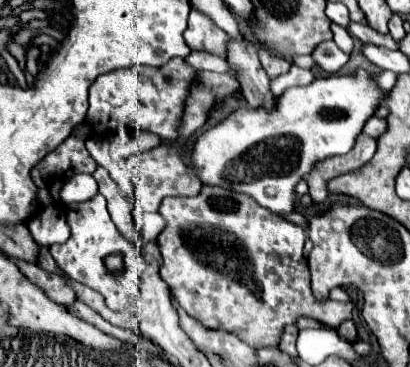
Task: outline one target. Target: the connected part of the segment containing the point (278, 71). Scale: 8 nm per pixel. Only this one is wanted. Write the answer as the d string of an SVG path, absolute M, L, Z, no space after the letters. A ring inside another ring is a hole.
M264 47L258 49L258 57L260 57L260 63L262 63L262 67L270 79L274 79L274 77L278 77L290 69L290 61L280 59L276 53L272 53Z

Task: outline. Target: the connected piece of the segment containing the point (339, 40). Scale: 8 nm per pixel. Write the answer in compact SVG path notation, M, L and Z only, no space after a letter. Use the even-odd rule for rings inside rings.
M332 23L332 33L334 33L334 43L336 43L346 55L350 55L350 51L352 51L352 37L350 37L350 33L348 33L344 27L336 25L336 23Z

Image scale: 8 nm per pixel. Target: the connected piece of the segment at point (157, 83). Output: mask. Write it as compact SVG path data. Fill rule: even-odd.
M172 59L172 63L160 67L160 71L152 71L152 67L132 67L128 71L100 75L100 79L90 87L90 109L86 121L99 138L110 130L125 127L128 131L152 131L162 141L174 141L178 139L184 97L188 95L194 77L196 71L182 59Z

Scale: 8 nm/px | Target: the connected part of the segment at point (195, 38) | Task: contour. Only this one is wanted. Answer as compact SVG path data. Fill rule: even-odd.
M194 7L190 9L188 29L184 31L184 43L192 51L206 51L218 57L226 57L228 41L230 37L210 17L206 17Z

